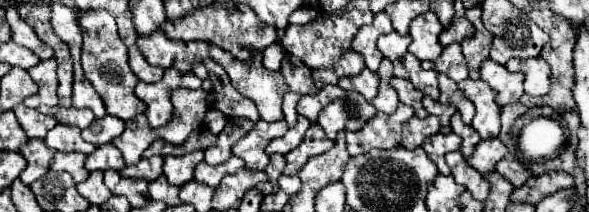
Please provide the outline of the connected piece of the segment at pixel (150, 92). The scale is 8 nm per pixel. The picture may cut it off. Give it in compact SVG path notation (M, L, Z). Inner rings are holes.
M168 68L162 76L160 82L154 84L146 84L146 82L138 82L136 84L136 96L146 102L146 116L152 128L160 128L166 126L172 116L174 116L174 106L170 102L170 92L174 88L188 87L198 89L202 86L202 80L193 73L181 73L178 70Z

